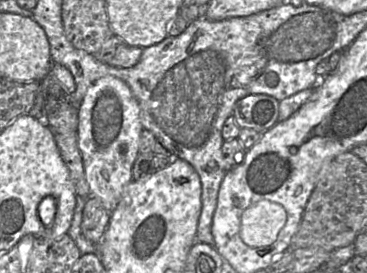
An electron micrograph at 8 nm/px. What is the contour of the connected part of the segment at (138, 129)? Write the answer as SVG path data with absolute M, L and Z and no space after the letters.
M104 76L88 88L78 109L78 147L91 196L99 198L110 213L116 209L125 186L132 181L132 167L139 155L142 130L139 103L123 80L115 76Z

